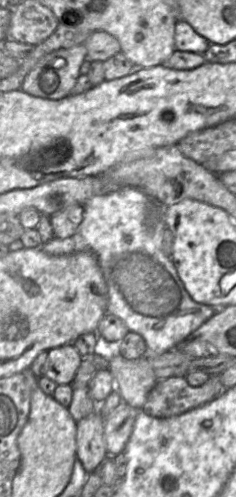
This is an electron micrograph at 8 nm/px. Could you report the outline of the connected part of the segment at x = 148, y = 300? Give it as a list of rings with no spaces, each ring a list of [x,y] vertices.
[[[130,186],[121,187],[106,195],[95,196],[83,205],[83,220],[74,235],[66,239],[53,237],[41,247],[45,253],[53,256],[71,255],[82,251],[93,252],[108,288],[106,313],[117,316],[129,331],[141,335],[146,342],[149,354],[159,355],[183,341],[212,317],[216,309],[193,301],[187,293],[172,260],[162,251],[162,235],[166,228],[165,206],[159,206],[159,214],[151,218],[149,216],[150,201],[151,198],[144,192]]]

